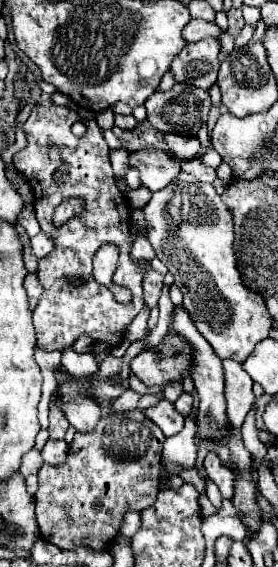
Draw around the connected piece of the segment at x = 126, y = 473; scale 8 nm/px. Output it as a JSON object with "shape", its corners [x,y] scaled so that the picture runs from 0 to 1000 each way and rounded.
{"shape":[[[511,723],[468,727],[396,727],[345,751],[338,762],[273,762],[252,780],[237,815],[216,822],[158,818],[137,836],[129,868],[129,917],[158,952],[209,963],[216,970],[266,970],[309,963],[331,970],[381,970],[396,956],[424,945],[439,914],[468,899],[525,899],[554,889],[576,868],[576,804],[590,783],[583,758],[540,744]]]}

